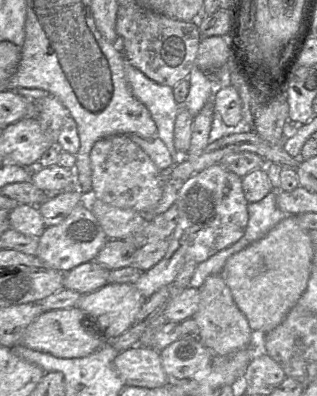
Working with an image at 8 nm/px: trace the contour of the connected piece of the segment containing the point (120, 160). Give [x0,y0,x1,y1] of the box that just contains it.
[90,134,167,212]

